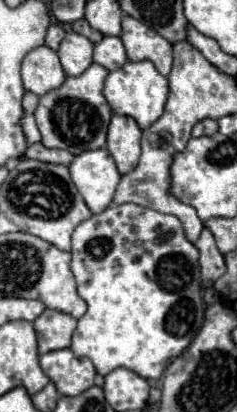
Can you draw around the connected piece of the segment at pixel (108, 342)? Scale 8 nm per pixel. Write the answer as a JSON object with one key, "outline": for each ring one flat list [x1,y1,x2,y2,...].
{"outline":[[124,203,124,205,110,205,106,211,98,213,98,215,92,215,90,219,82,221,76,231,72,233,72,273,76,277,76,283,78,283,78,295,88,303,88,311,78,319,78,327,72,335,72,351,76,357,88,357,96,371,100,375,108,375,110,371,118,369,118,367,126,367,134,373,138,373,140,377,144,379,160,379,168,367,168,363,178,357,188,345,190,341,196,337,198,329,202,327,202,321,204,321,204,309,206,309,206,303,202,301,202,291,200,291,200,265,198,265,198,249,194,243,190,243,186,239,186,233,180,225,180,221,174,217,174,215,164,215,164,213,158,213,154,209,148,209,148,207,140,207,140,205,134,205,134,203]]}

